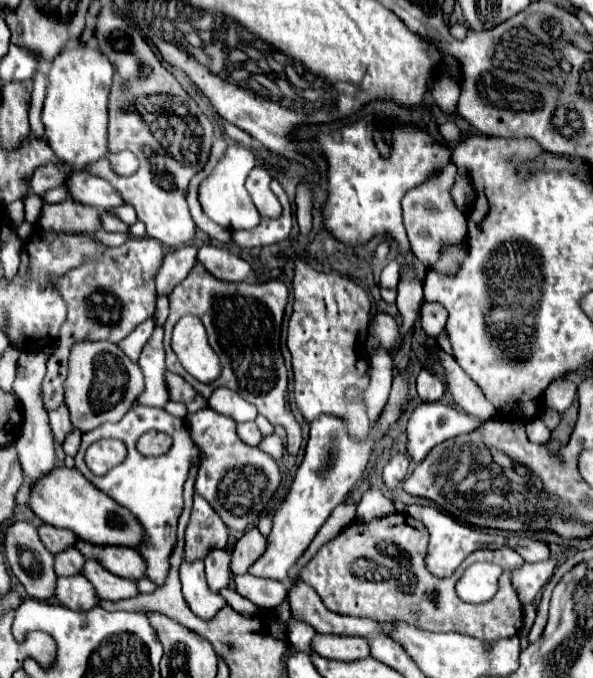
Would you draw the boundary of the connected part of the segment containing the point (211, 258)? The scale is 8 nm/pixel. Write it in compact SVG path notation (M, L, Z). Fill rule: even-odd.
M205 244L198 251L198 261L206 267L208 273L212 273L220 281L238 283L249 280L253 268L248 261L239 255L234 255L226 249L211 244Z

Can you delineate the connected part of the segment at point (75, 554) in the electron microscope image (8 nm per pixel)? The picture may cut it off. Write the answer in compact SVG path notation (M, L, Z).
M68 549L68 553L58 553L56 555L56 573L60 577L70 577L70 575L78 575L82 573L86 559L78 549Z

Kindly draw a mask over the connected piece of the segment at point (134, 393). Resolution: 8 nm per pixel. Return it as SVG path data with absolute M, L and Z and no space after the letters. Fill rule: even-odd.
M110 341L74 343L74 347L70 351L70 373L64 381L64 405L68 407L74 429L88 433L106 421L120 421L124 417L124 413L136 403L136 397L140 395L140 391L144 391L144 375L142 375L138 363L130 361L130 357L124 355L116 343L110 343Z

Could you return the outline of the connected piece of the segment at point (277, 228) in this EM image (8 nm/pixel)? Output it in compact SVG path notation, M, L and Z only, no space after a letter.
M282 205L284 211L276 219L262 218L260 224L252 230L232 231L232 239L242 247L242 249L252 249L252 247L264 247L272 243L280 243L290 235L292 227L292 213L290 205Z

